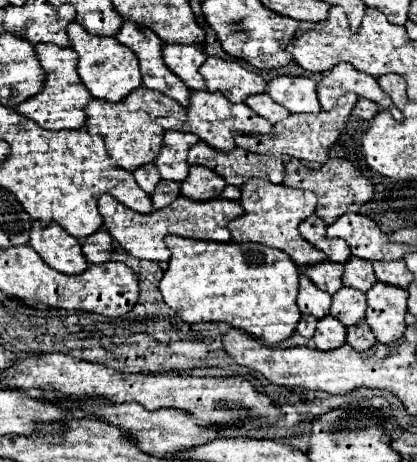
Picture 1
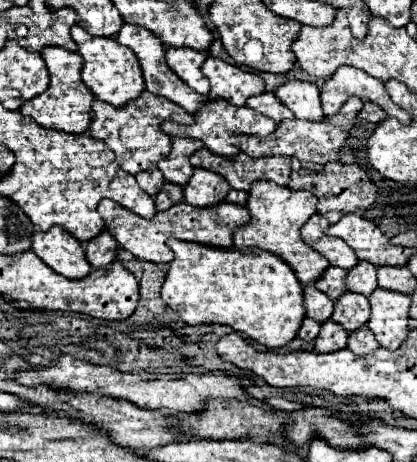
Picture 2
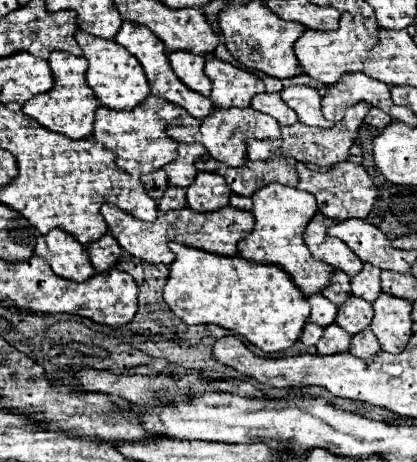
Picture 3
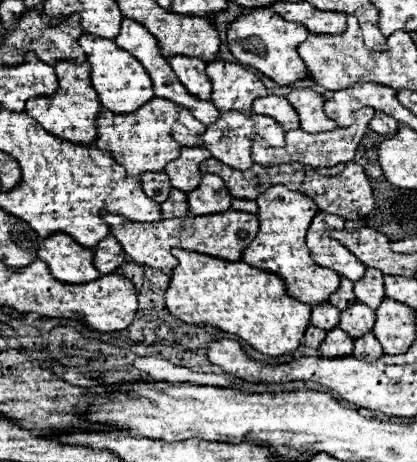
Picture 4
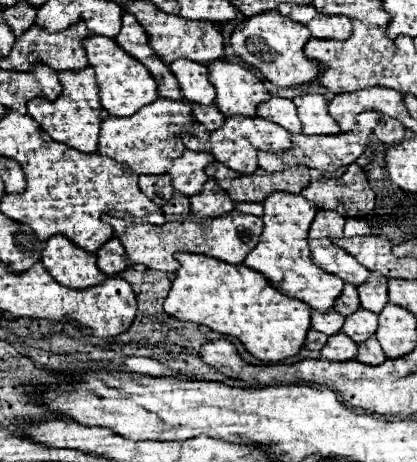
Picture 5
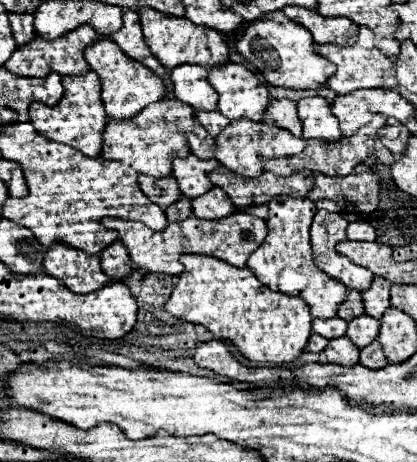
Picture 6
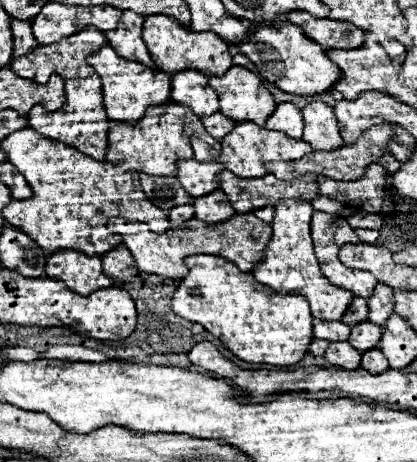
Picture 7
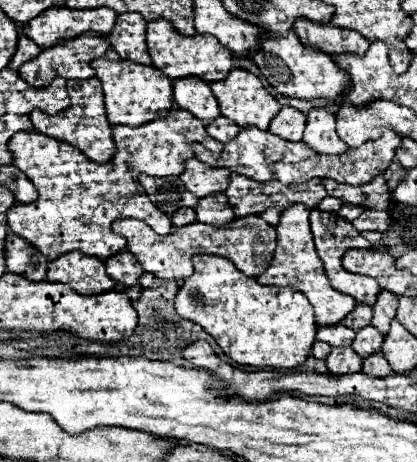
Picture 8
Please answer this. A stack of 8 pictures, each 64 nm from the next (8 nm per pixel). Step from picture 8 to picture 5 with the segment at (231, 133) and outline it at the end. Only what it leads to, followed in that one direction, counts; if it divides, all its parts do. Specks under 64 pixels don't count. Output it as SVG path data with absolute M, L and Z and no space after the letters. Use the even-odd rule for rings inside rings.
M190 102L190 106L192 106L194 118L196 118L200 124L204 124L210 132L216 130L216 128L220 128L220 124L224 122L224 114L222 114L214 104L204 106L204 104L192 104L192 102Z

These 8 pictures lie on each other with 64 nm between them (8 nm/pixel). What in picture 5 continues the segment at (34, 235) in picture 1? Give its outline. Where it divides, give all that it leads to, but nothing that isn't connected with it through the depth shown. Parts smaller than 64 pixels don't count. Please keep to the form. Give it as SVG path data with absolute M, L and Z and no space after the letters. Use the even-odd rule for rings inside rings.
M52 236L42 250L42 264L56 282L68 288L88 288L100 284L106 274L96 266L96 254L84 252L66 236Z

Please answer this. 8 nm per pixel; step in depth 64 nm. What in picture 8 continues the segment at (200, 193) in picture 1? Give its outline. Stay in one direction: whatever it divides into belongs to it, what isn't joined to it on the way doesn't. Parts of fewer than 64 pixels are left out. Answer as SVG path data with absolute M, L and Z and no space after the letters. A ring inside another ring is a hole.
M222 192L200 198L196 204L196 214L198 222L212 226L226 226L234 218L232 206L228 204L228 198Z

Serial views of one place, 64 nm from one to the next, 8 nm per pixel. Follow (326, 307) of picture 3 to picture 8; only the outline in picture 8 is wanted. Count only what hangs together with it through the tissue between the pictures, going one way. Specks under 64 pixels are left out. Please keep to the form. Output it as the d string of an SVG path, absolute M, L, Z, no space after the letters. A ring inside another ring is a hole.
M334 324L334 326L328 326L328 328L318 328L316 330L316 340L322 340L322 342L328 342L330 346L346 346L346 344L352 344L356 332L346 328L344 324Z

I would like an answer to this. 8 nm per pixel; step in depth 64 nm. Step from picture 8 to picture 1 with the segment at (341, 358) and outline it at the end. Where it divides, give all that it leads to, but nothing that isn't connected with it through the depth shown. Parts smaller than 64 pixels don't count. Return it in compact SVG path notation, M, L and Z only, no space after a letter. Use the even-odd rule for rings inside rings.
M332 314L322 316L318 320L318 326L316 326L316 332L314 332L312 340L314 340L318 350L338 348L338 346L342 346L346 342L346 328Z

